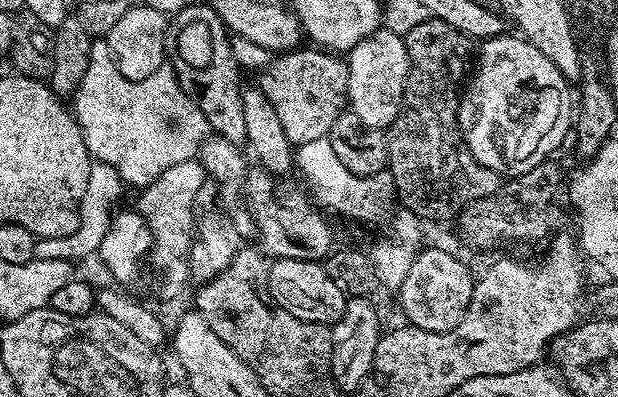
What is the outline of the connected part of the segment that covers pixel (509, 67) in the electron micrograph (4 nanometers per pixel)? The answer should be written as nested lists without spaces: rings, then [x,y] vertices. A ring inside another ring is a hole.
[[[504,32],[498,34],[495,38],[486,39],[482,43],[483,46],[479,50],[479,71],[475,74],[475,79],[471,82],[471,87],[466,87],[465,96],[459,100],[459,132],[463,135],[465,144],[469,148],[469,152],[473,152],[473,156],[485,168],[489,168],[493,172],[497,172],[500,176],[514,176],[529,172],[529,168],[537,168],[537,164],[548,161],[552,157],[551,154],[563,141],[568,141],[569,131],[573,126],[573,96],[571,100],[572,87],[569,85],[565,76],[561,76],[561,72],[557,68],[557,64],[553,64],[553,60],[549,60],[549,56],[545,56],[545,52],[541,52],[533,43],[528,42],[526,38],[518,33]]]

